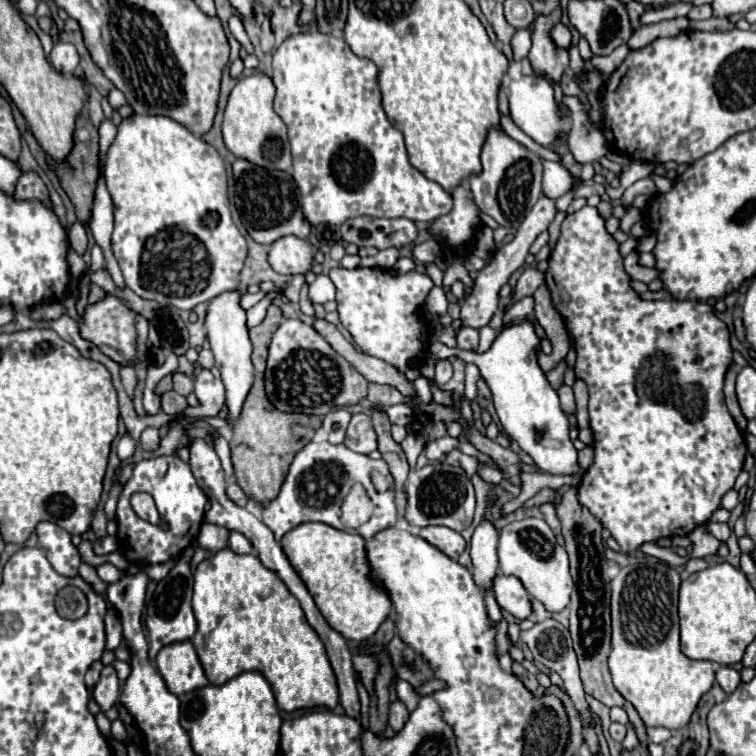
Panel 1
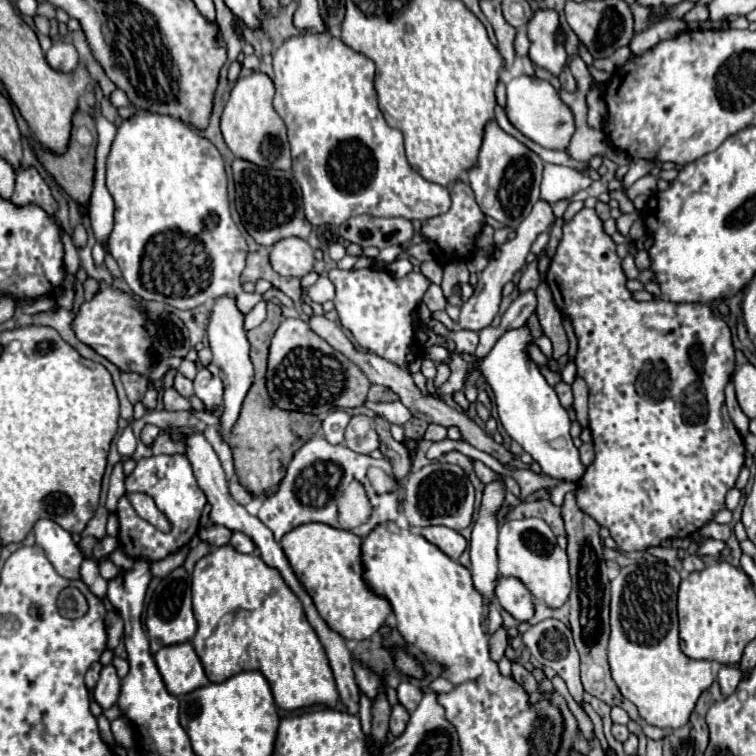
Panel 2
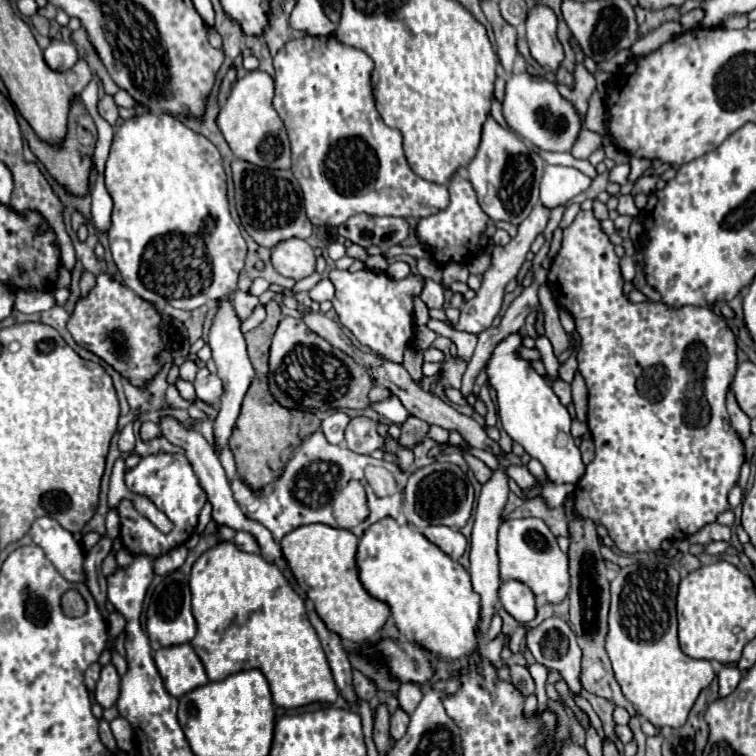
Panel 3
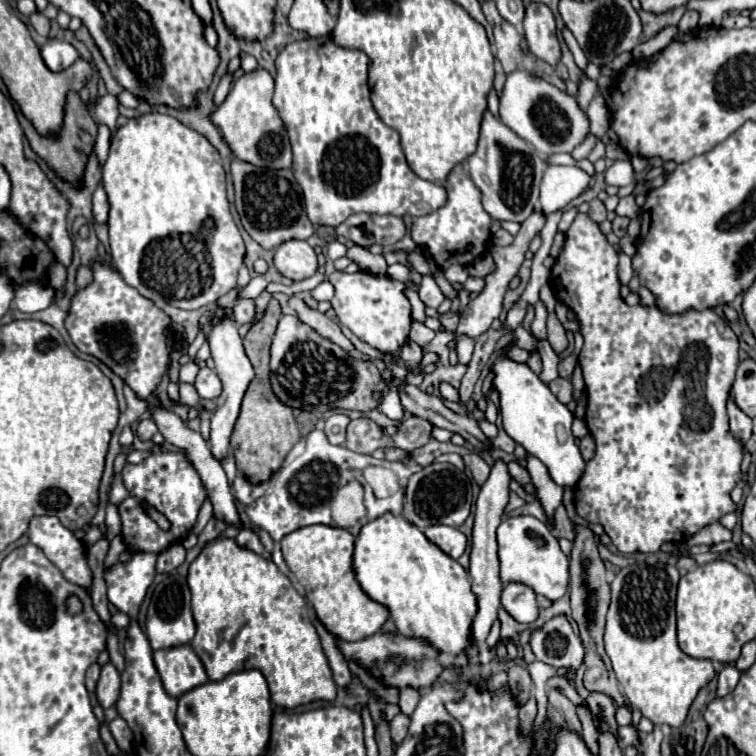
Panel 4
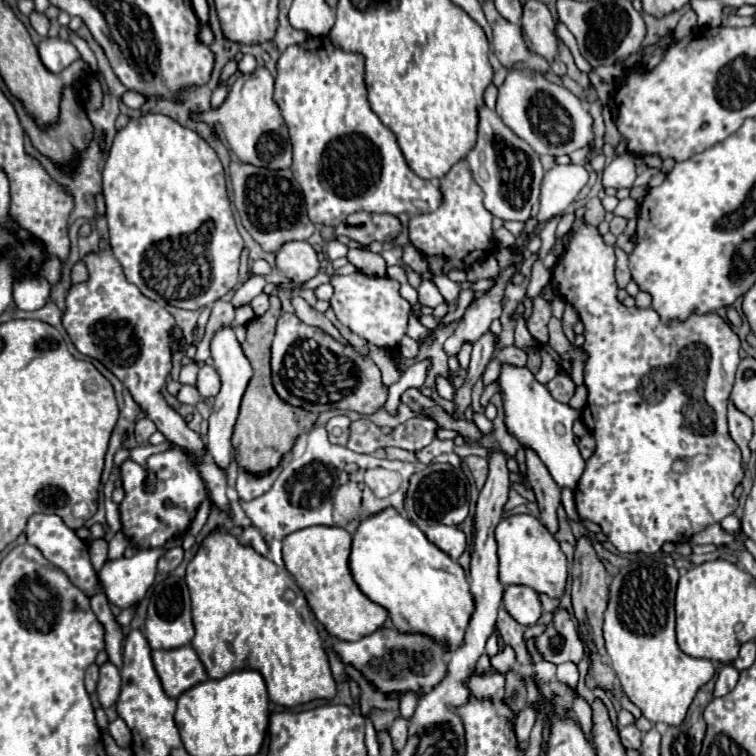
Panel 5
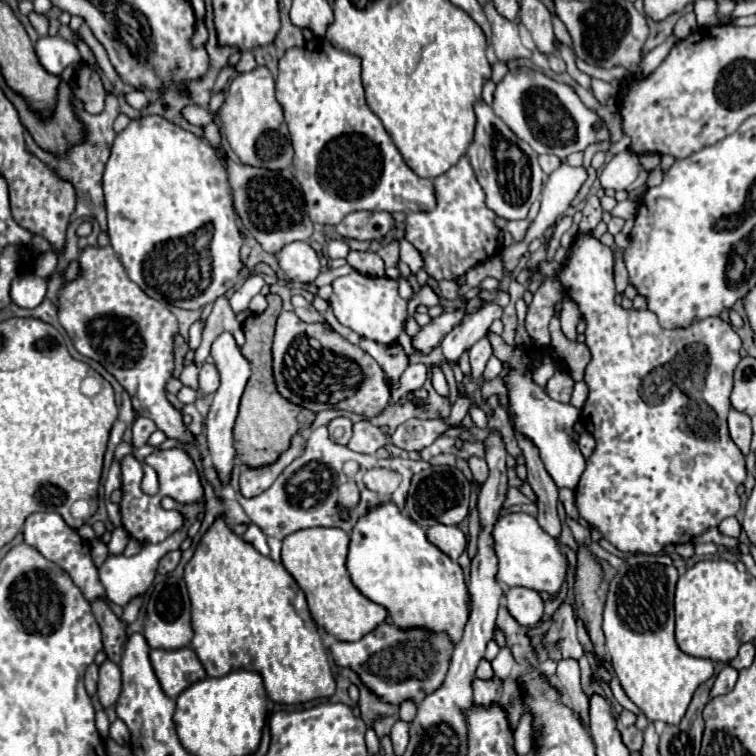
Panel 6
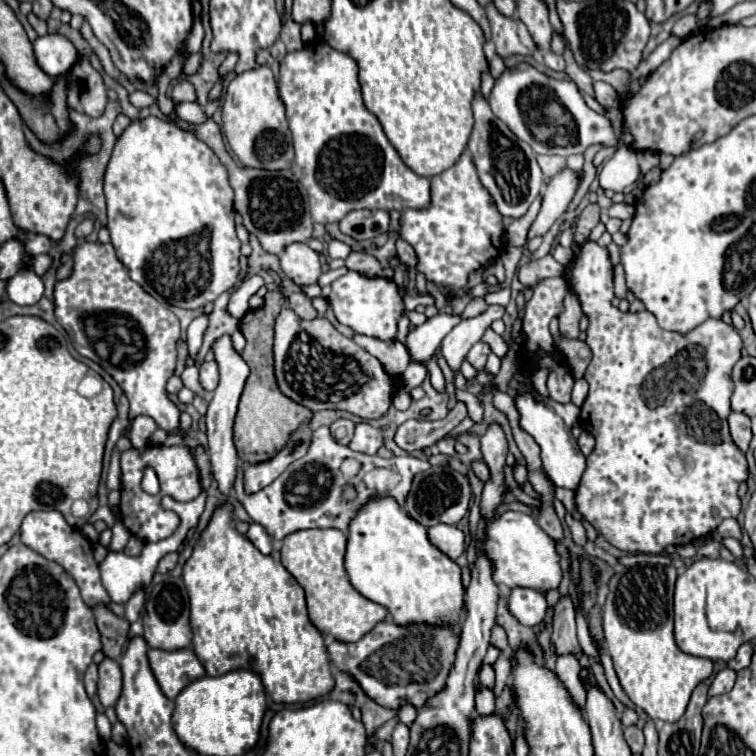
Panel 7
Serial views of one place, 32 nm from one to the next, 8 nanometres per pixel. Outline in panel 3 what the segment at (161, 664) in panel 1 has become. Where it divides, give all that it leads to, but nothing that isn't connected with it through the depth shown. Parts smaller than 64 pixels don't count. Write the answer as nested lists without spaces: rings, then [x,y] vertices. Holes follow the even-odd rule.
[[[190,644],[160,648],[154,652],[154,662],[166,690],[176,698],[208,682],[204,666]]]

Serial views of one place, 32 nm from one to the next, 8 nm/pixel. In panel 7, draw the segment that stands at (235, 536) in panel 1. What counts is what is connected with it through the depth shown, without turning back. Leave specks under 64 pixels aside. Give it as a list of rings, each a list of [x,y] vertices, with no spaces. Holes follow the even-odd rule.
[[[250,524],[248,532],[246,532],[246,538],[262,552],[262,554],[270,554],[272,552],[272,546],[270,546],[270,538],[266,534],[266,530],[260,526],[260,524]]]

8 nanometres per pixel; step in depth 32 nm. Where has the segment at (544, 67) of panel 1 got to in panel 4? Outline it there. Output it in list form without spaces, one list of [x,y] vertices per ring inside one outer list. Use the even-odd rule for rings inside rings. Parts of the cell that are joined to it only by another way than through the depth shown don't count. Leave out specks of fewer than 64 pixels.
[[[530,4],[524,18],[526,42],[538,60],[556,66],[562,58],[560,42],[556,38],[556,18],[546,4]]]

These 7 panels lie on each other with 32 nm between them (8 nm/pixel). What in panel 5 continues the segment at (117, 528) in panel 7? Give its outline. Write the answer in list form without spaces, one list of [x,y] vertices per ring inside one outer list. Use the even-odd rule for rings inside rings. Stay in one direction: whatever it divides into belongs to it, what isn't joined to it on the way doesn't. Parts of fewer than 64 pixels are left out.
[[[122,532],[114,534],[114,538],[110,540],[110,550],[108,550],[108,560],[118,560],[118,558],[120,558],[122,554],[124,554],[126,546],[128,546],[128,540],[124,538],[124,534],[122,534]]]

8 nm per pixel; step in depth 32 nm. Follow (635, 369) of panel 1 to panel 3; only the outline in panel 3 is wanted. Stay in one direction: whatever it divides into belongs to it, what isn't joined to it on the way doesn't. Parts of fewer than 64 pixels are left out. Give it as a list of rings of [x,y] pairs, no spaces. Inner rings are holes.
[[[580,210],[574,222],[568,228],[564,228],[562,246],[548,270],[548,286],[554,294],[556,304],[574,318],[576,332],[580,334],[580,350],[576,360],[578,360],[578,372],[584,376],[588,386],[588,428],[592,432],[592,438],[596,438],[596,456],[586,466],[586,472],[578,480],[574,490],[576,510],[584,518],[590,518],[596,524],[602,524],[608,530],[610,538],[614,540],[616,548],[624,554],[652,552],[660,548],[662,540],[684,540],[696,534],[702,526],[714,522],[720,512],[730,510],[726,496],[736,486],[740,476],[740,466],[744,464],[744,444],[740,436],[732,432],[728,412],[726,412],[726,390],[736,372],[736,342],[734,342],[732,330],[728,328],[724,318],[714,314],[710,308],[692,308],[692,306],[668,308],[668,304],[660,304],[660,302],[640,302],[640,304],[630,302],[628,294],[624,292],[620,258],[616,256],[614,244],[610,242],[610,238],[602,232],[600,220],[594,216],[592,210]]]

